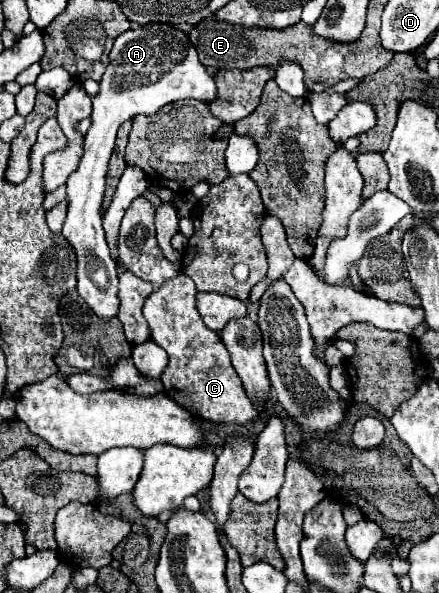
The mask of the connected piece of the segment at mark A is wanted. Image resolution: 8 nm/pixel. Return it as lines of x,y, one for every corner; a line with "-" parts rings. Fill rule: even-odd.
172,23
142,25
118,35
110,51
110,63
104,71
104,77
100,79
100,91
92,97
92,125
84,135
84,153
80,165
66,181
68,215
62,227
62,235
76,249
76,291
102,319
110,319
118,311
116,263
110,255
102,229
102,197
116,131
124,121
136,115
152,115
162,105
180,99
216,99
214,79
198,61
198,53
192,49
188,35
176,29

